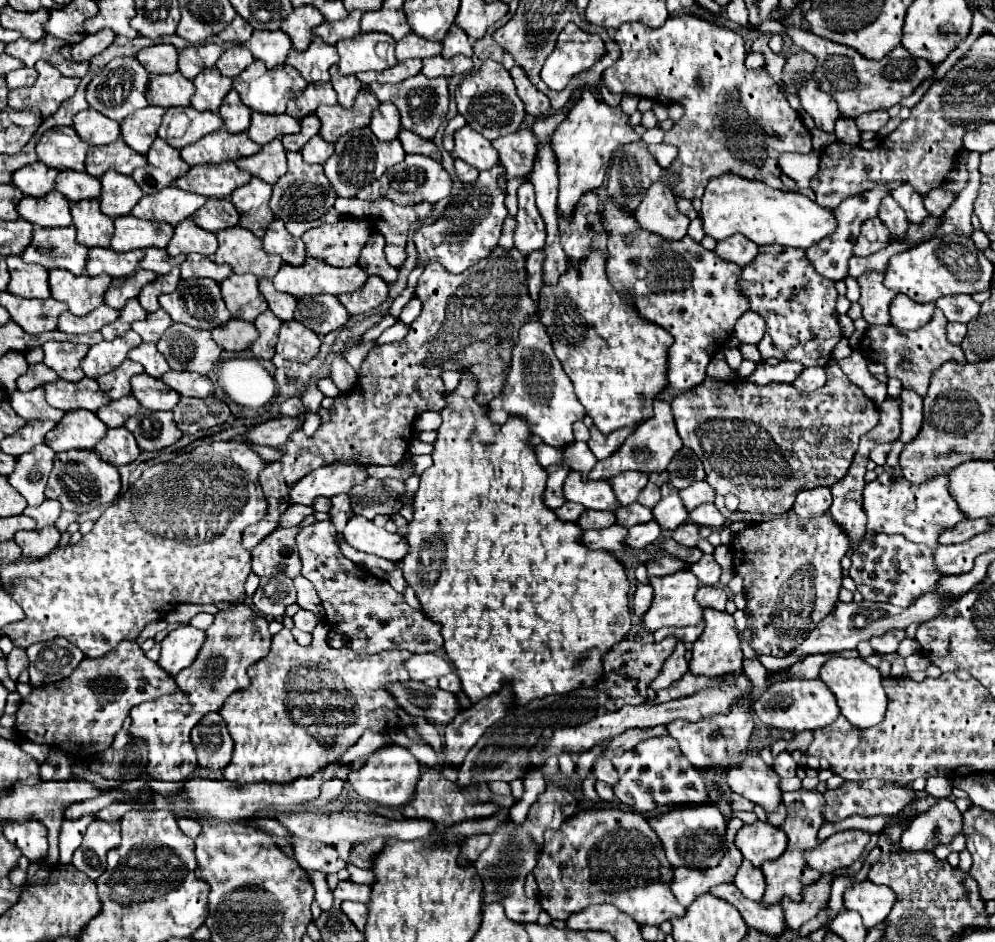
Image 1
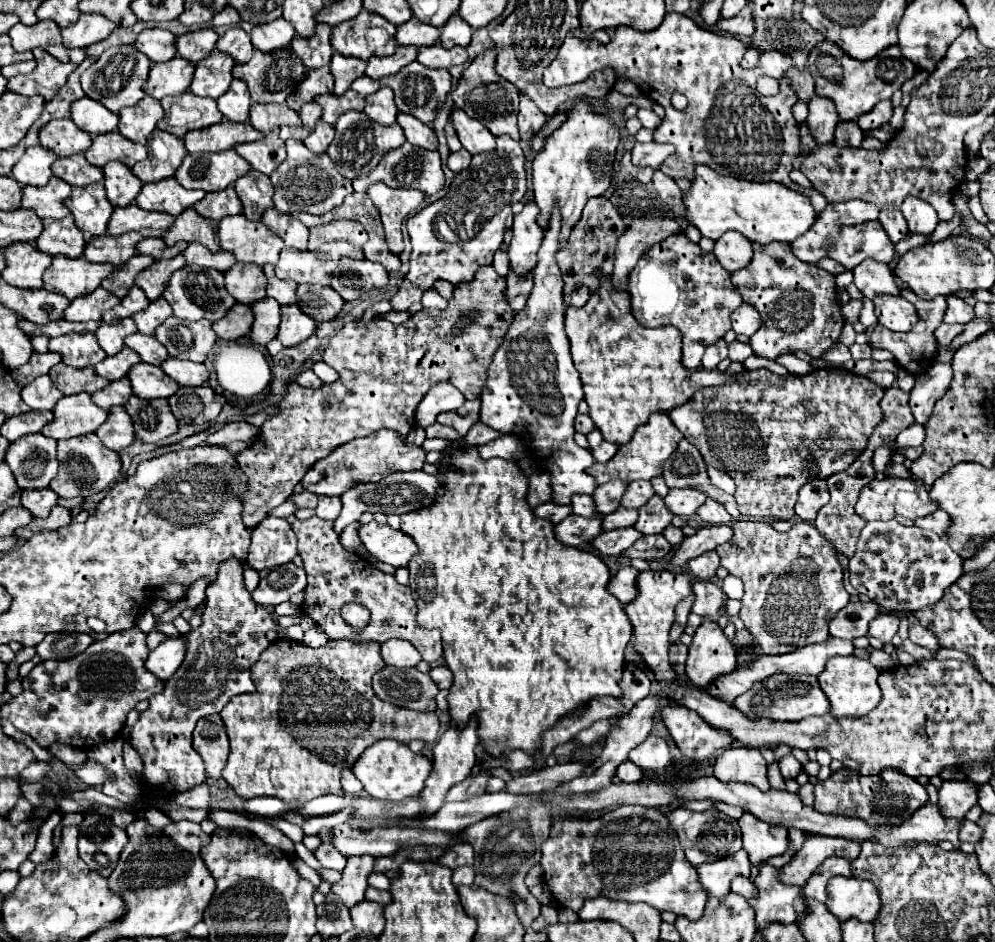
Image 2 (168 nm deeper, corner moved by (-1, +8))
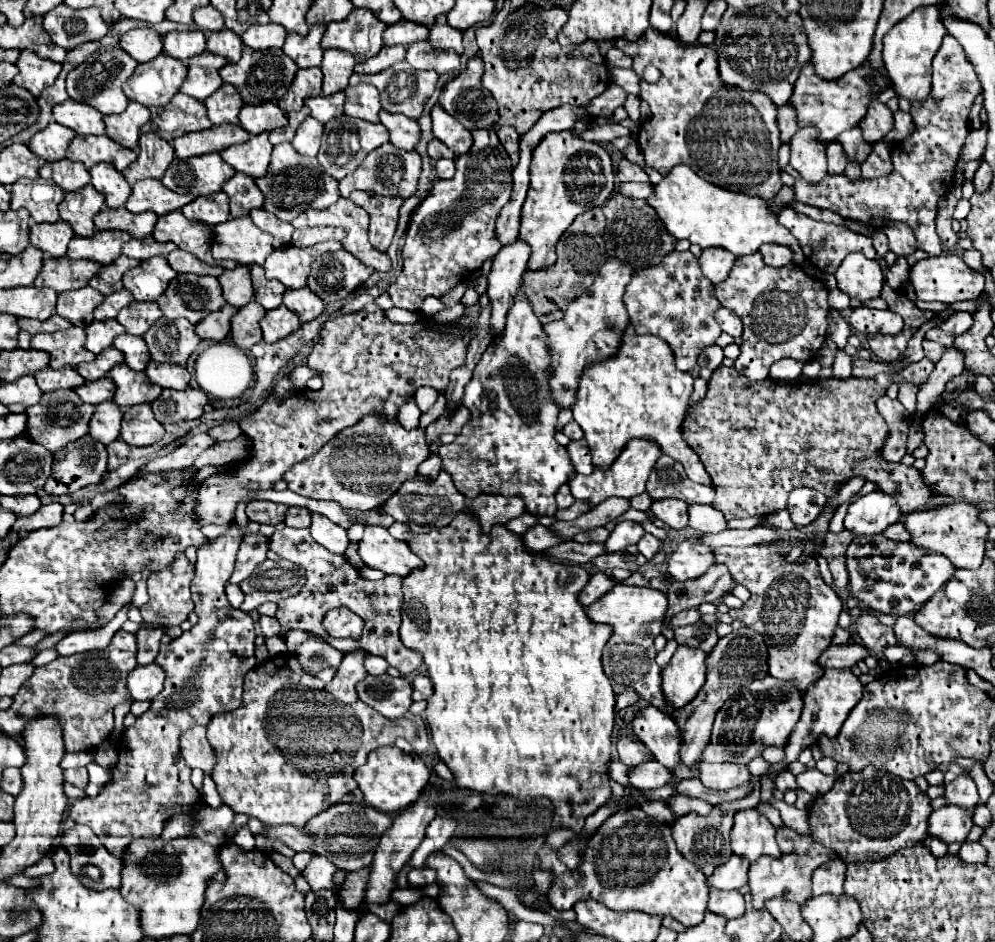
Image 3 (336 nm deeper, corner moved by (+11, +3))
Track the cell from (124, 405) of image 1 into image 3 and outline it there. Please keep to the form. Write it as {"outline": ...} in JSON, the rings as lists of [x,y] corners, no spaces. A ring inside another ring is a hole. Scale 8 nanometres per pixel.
{"outline":[[[105,376],[105,378],[101,378],[101,380],[85,382],[83,386],[77,386],[75,392],[79,394],[79,398],[81,398],[83,402],[89,402],[89,404],[101,404],[101,402],[113,400],[113,394],[115,394],[115,382],[111,382],[111,378]]]}

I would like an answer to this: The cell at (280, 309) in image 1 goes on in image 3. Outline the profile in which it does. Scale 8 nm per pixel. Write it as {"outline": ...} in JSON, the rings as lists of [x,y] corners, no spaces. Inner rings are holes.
{"outline":[[[249,266],[249,270],[251,270],[253,288],[255,288],[255,300],[259,300],[259,304],[267,310],[279,308],[279,304],[283,300],[285,286],[281,282],[267,280],[265,270],[261,266]]]}

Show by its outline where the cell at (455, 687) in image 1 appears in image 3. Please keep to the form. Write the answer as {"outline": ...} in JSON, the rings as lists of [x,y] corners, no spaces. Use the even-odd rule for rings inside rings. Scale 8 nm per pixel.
{"outline":[[[423,674],[411,678],[411,688],[413,688],[413,694],[411,694],[413,700],[427,700],[433,694],[433,684]]]}

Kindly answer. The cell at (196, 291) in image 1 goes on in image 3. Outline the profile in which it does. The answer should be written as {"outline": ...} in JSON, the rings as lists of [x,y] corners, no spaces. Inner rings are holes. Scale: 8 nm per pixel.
{"outline":[[[179,274],[157,300],[165,318],[187,318],[197,324],[207,314],[225,306],[221,286],[213,276]]]}

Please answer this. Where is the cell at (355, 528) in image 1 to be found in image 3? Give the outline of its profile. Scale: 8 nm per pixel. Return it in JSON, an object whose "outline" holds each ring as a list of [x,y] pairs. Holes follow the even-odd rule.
{"outline":[[[365,526],[363,540],[359,542],[359,556],[369,568],[401,578],[415,568],[423,568],[423,560],[407,546],[407,542],[393,538],[389,530],[381,526]]]}

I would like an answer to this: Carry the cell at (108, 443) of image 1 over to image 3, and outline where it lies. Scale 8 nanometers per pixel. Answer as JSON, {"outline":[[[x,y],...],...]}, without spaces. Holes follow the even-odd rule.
{"outline":[[[113,400],[103,402],[103,404],[95,406],[95,412],[89,422],[89,434],[101,444],[109,444],[119,438],[121,420],[123,420],[121,408],[115,406]]]}

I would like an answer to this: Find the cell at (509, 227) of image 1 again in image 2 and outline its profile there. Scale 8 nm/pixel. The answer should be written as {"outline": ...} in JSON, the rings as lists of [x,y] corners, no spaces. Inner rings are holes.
{"outline":[[[498,250],[495,253],[493,259],[493,266],[495,267],[497,273],[501,275],[501,277],[507,277],[510,271],[507,250]]]}

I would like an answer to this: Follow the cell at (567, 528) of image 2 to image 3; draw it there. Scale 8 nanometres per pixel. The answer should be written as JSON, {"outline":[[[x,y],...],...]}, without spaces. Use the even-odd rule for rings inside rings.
{"outline":[[[541,524],[533,526],[533,528],[523,536],[523,544],[527,546],[527,550],[531,550],[531,552],[535,552],[535,554],[539,554],[539,552],[547,550],[547,546],[555,546],[555,544],[559,544],[559,542],[563,542],[563,540],[557,538],[549,528],[545,528],[545,526],[541,526]]]}

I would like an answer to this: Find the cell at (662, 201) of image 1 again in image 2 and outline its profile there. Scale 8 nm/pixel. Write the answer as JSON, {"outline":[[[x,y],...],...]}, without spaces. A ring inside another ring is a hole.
{"outline":[[[671,217],[639,219],[629,225],[625,235],[619,237],[615,251],[615,269],[611,273],[615,289],[627,291],[627,273],[635,267],[641,253],[645,253],[653,243],[667,239],[669,235],[679,233],[679,223]]]}

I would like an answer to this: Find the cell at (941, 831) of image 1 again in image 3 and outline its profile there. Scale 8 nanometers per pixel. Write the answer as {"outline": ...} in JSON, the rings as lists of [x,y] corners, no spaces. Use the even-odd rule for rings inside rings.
{"outline":[[[967,772],[965,774],[959,774],[951,784],[945,786],[945,798],[949,800],[949,804],[961,806],[965,810],[977,806],[979,794],[977,794],[977,788],[975,788],[973,778]]]}

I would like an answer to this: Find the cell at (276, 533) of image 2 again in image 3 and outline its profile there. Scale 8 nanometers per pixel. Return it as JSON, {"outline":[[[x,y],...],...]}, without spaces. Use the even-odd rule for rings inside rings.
{"outline":[[[249,534],[243,538],[239,554],[237,554],[237,562],[235,562],[235,570],[229,578],[231,584],[239,584],[245,578],[251,576],[251,572],[267,558],[267,550],[269,550],[269,540],[261,534]]]}

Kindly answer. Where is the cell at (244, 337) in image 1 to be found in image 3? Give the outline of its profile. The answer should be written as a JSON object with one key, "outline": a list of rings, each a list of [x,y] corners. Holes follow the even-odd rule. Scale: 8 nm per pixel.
{"outline":[[[225,304],[221,310],[211,312],[207,318],[203,318],[199,324],[195,324],[195,332],[203,340],[223,342],[229,338],[231,332],[231,316],[237,312],[237,308]]]}

